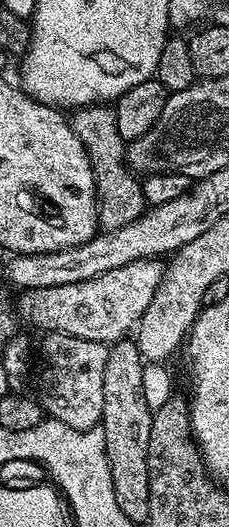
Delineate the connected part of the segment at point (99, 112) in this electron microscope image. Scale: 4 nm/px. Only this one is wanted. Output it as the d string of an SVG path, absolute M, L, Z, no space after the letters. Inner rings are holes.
M107 103L86 105L83 109L74 110L70 114L69 120L77 139L81 139L81 143L89 155L89 163L93 167L95 195L99 202L100 226L104 230L110 231L133 223L147 212L149 206L143 194L140 178L127 168L125 143L117 131L114 108Z

